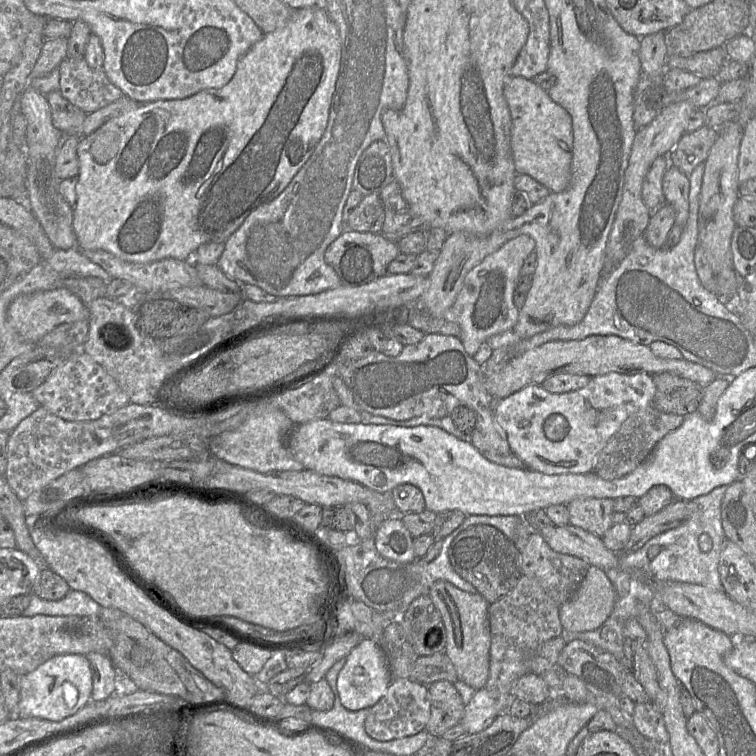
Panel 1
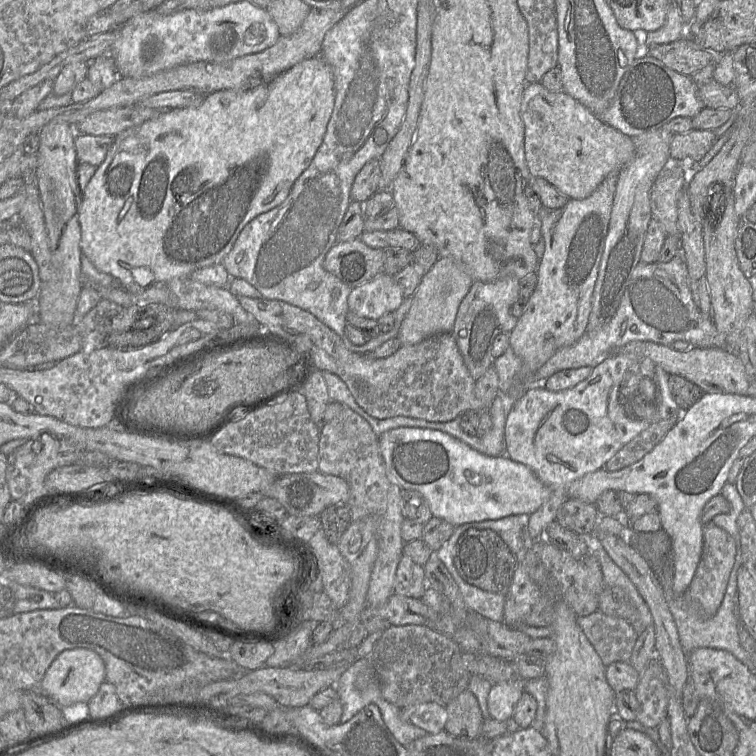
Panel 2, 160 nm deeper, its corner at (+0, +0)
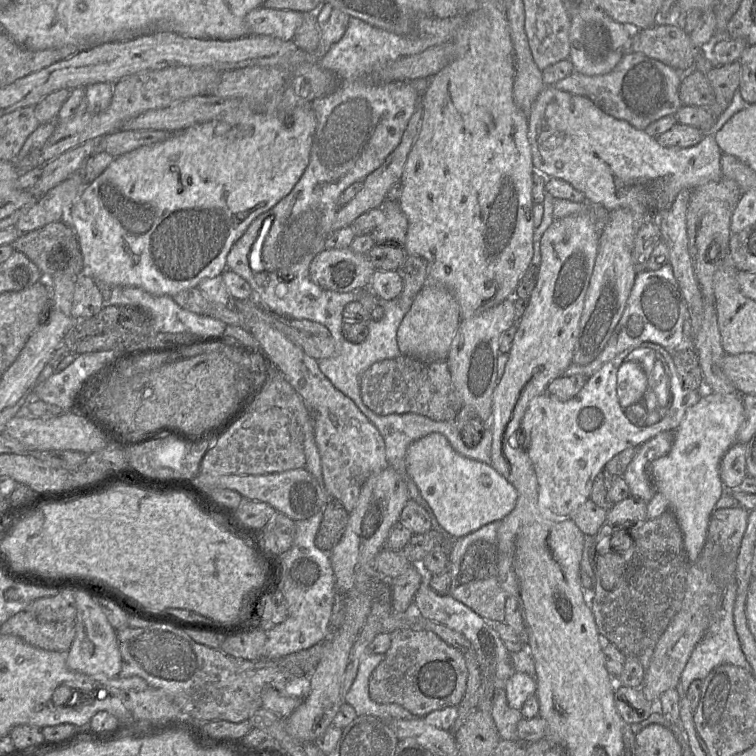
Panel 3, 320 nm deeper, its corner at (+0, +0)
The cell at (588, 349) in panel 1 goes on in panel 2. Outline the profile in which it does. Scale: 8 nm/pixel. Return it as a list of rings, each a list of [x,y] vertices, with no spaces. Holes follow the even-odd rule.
[[[647,341],[631,342],[615,354],[635,354],[644,356],[659,365],[669,375],[681,376],[698,385],[707,394],[747,394],[751,379],[741,359],[725,348],[692,348],[686,352],[678,352],[670,346],[659,345]]]

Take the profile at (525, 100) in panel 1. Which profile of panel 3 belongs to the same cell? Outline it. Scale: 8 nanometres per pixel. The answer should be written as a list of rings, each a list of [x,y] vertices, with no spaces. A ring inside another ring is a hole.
[[[546,85],[539,93],[527,120],[528,140],[535,170],[541,175],[568,182],[584,194],[586,201],[603,206],[608,211],[630,208],[636,212],[645,212],[649,217],[660,215],[670,209],[680,191],[692,190],[724,177],[721,169],[723,153],[715,136],[706,134],[700,143],[692,147],[665,147],[658,142],[657,137],[634,128],[627,121],[606,114],[589,98],[559,90],[554,86]]]

